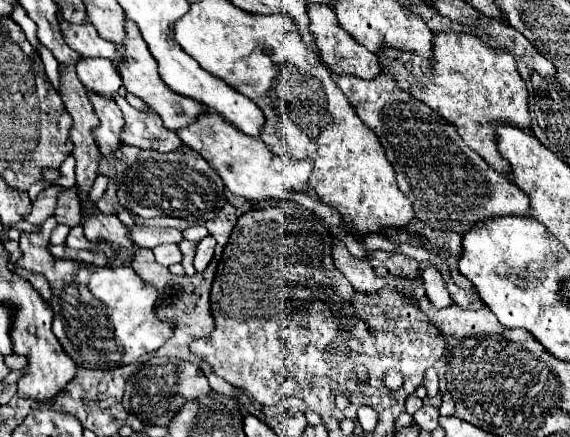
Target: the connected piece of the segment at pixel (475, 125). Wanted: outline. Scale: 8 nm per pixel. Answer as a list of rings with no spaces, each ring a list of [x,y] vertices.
[[[449,30],[449,32],[435,32],[435,36],[433,36],[433,58],[421,58],[419,54],[407,54],[407,52],[401,52],[401,50],[381,50],[381,54],[377,54],[377,56],[379,56],[381,70],[391,74],[397,80],[397,84],[401,86],[401,90],[409,90],[409,94],[413,94],[413,98],[417,98],[419,102],[437,110],[457,130],[471,130],[471,142],[467,142],[469,148],[475,150],[497,172],[511,178],[509,162],[503,162],[501,154],[497,152],[495,126],[499,122],[511,122],[511,124],[515,124],[523,130],[529,130],[531,120],[529,120],[529,112],[527,112],[529,110],[527,108],[527,102],[529,102],[527,100],[527,86],[521,80],[517,66],[515,66],[515,60],[509,52],[491,48],[481,38],[477,38],[475,34]]]

